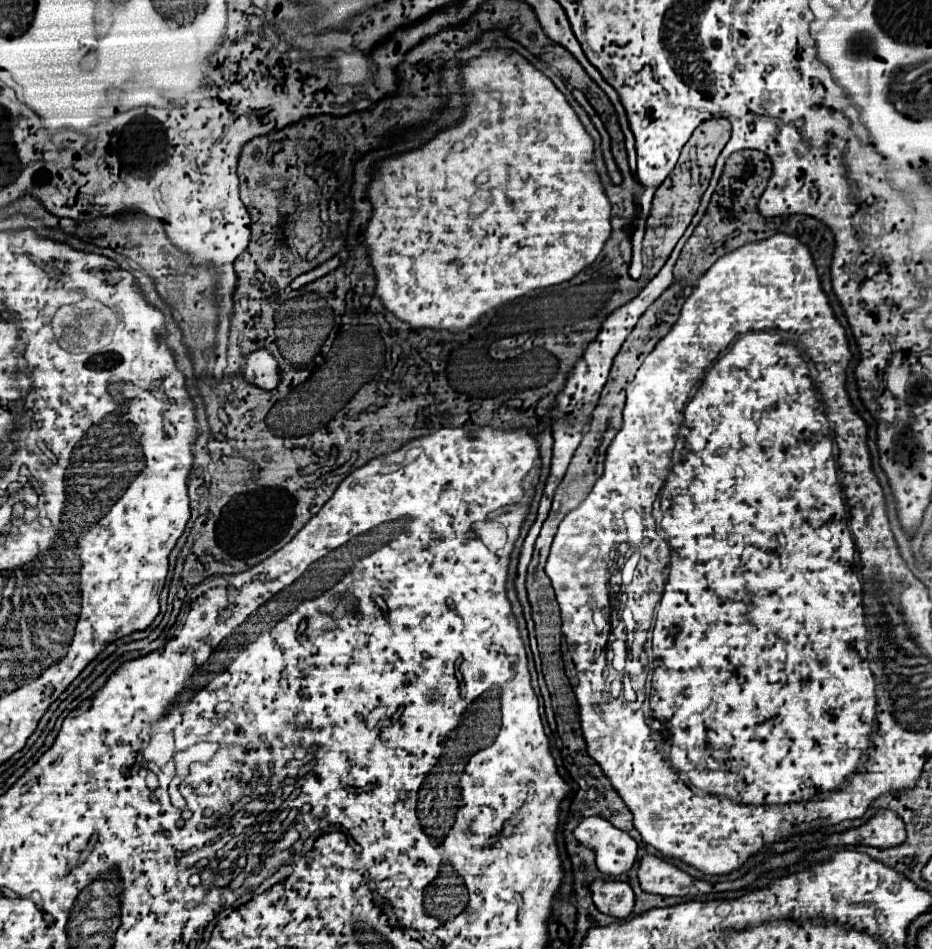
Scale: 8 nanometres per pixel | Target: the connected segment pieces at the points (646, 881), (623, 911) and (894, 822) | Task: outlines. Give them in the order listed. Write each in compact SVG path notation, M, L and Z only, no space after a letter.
M657 856L641 858L639 884L649 894L661 894L661 896L697 896L699 894L695 880L687 872L675 868L673 864Z
M595 880L591 884L595 906L613 918L627 918L635 908L635 894L627 882Z
M891 810L879 812L859 828L859 842L865 846L891 848L903 844L905 838L907 838L907 830L903 820Z

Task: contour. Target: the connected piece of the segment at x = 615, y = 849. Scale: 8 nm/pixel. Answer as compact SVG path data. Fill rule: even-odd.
M585 818L573 834L583 846L595 852L597 868L605 876L621 876L629 872L637 860L637 842L629 832L615 828L605 818Z

